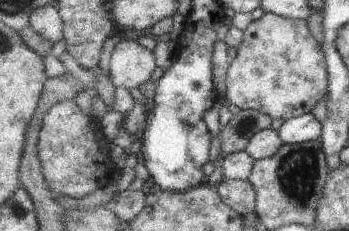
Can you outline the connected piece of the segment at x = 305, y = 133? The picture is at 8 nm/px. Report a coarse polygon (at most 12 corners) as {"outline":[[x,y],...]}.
{"outline":[[311,113],[280,122],[284,144],[320,140],[323,124]]}

